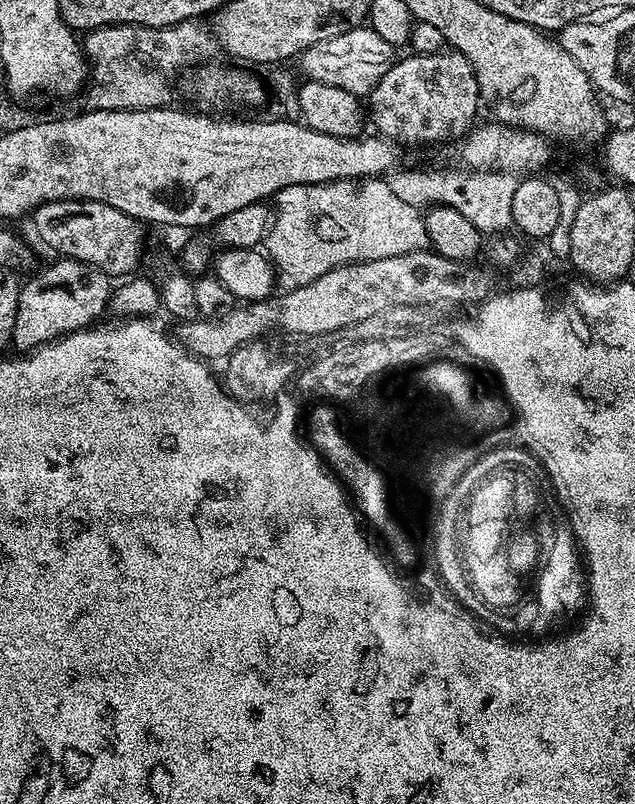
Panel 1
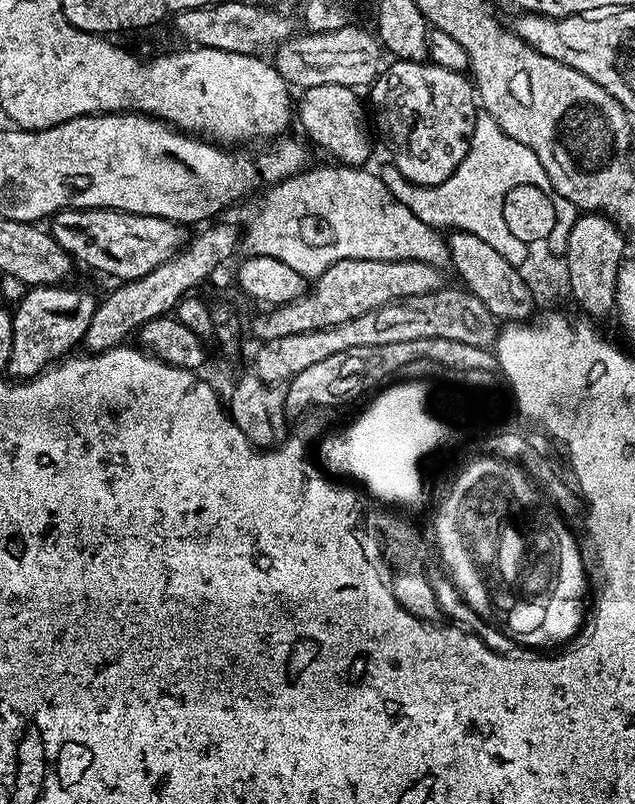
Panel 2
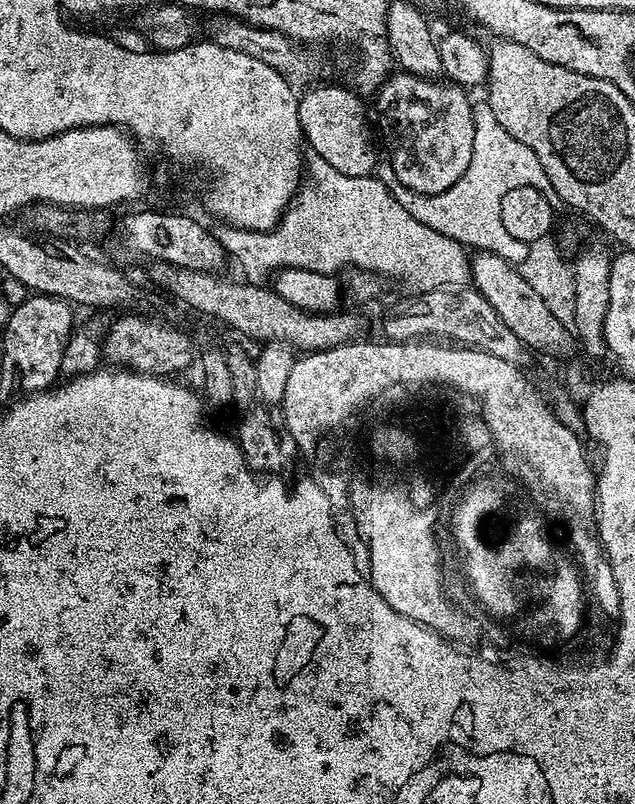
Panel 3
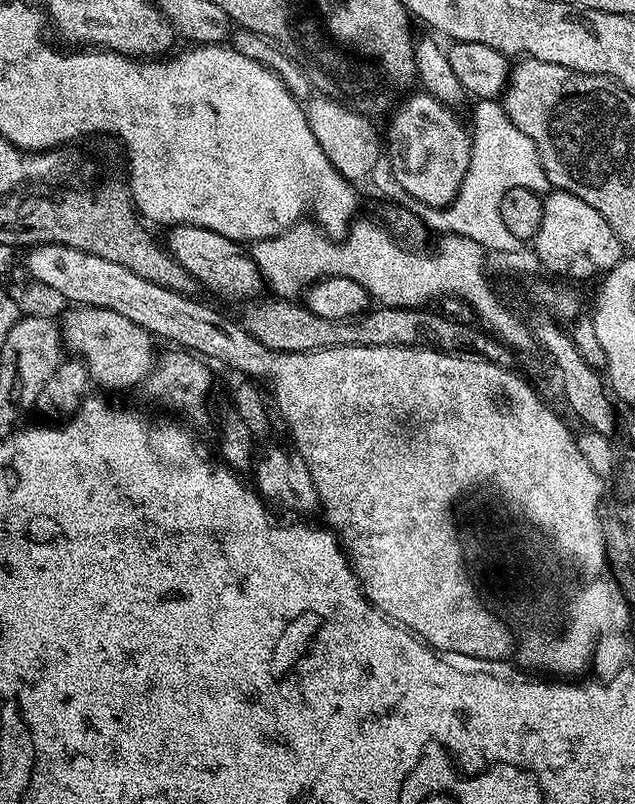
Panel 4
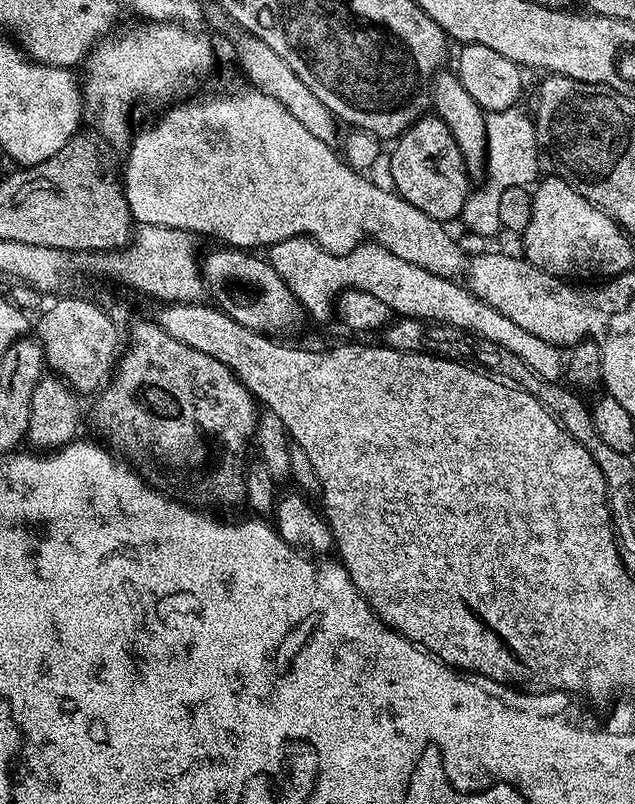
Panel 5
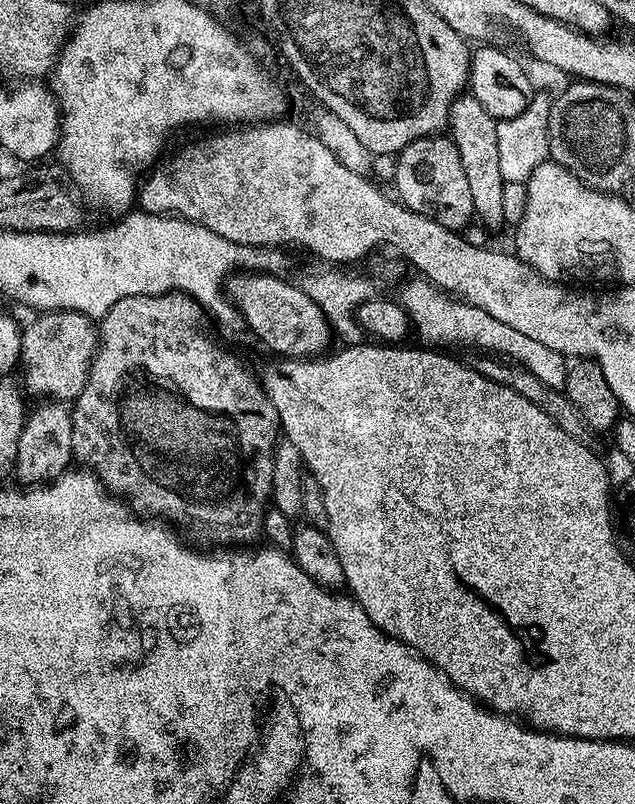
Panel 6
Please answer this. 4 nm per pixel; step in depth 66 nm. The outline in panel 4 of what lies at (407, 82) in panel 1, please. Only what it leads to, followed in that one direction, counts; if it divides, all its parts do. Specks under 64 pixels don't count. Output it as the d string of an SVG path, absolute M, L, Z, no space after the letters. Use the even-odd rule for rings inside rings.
M423 90L417 93L417 96L409 95L401 99L398 107L391 113L388 138L386 134L386 155L394 178L398 178L398 186L402 186L402 190L406 190L410 198L431 208L445 208L447 204L454 202L454 198L460 193L462 178L466 178L466 170L472 157L472 138L465 121L463 124L451 107Z

